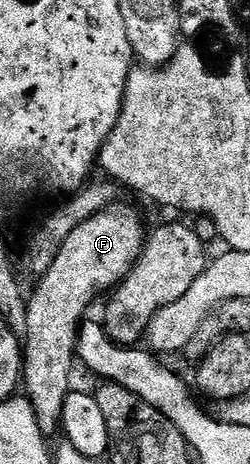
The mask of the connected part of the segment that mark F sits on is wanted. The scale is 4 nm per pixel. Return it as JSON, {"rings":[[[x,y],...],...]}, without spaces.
{"rings":[[[109,206],[101,213],[89,217],[89,221],[81,221],[81,225],[77,225],[77,229],[73,229],[73,233],[65,237],[53,265],[49,265],[44,275],[38,276],[36,283],[39,284],[36,285],[32,295],[30,292],[27,299],[28,329],[21,343],[23,350],[21,387],[26,398],[31,400],[37,425],[41,425],[41,433],[48,437],[54,436],[54,431],[60,430],[63,422],[63,406],[67,400],[67,392],[73,387],[71,366],[76,366],[77,363],[77,332],[84,320],[88,318],[87,310],[90,309],[91,302],[102,291],[110,292],[118,287],[135,266],[139,254],[143,251],[145,230],[143,231],[142,217],[127,207],[119,206]]]}

